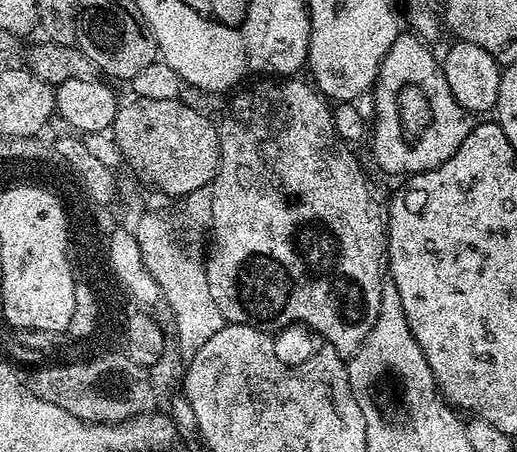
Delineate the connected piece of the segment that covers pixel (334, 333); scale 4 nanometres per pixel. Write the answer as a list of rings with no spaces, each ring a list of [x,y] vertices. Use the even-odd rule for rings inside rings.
[[[292,75],[283,79],[253,80],[256,81],[253,85],[245,84],[239,91],[231,94],[232,102],[229,103],[224,118],[219,118],[220,166],[210,186],[210,218],[212,217],[212,233],[216,236],[216,250],[213,251],[212,258],[207,258],[206,261],[210,295],[214,298],[214,303],[218,303],[218,311],[222,311],[225,322],[229,325],[254,325],[265,331],[285,329],[287,325],[302,325],[319,340],[321,337],[321,342],[334,346],[337,353],[351,355],[364,342],[366,335],[370,335],[374,319],[378,319],[385,286],[385,282],[380,281],[380,273],[382,277],[382,266],[386,261],[386,217],[382,212],[382,205],[376,202],[376,197],[360,170],[359,159],[348,150],[351,148],[340,140],[340,134],[336,132],[334,109],[329,98],[307,80],[296,80],[300,79]]]

